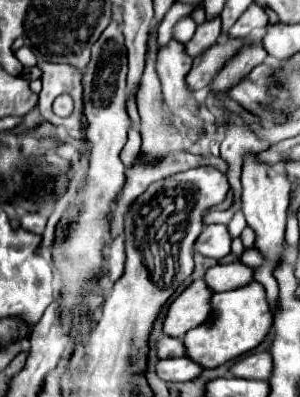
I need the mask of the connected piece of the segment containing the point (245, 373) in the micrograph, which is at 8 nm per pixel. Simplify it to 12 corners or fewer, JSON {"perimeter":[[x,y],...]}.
{"perimeter":[[270,353],[238,359],[230,373],[240,379],[266,381],[272,371]]}

